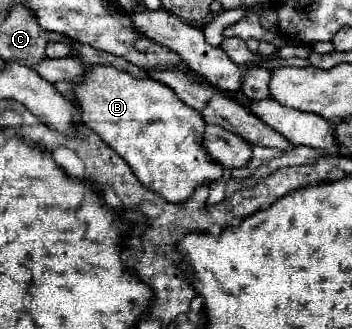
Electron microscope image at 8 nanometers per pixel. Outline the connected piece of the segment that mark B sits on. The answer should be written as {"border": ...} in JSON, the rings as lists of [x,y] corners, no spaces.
{"border":[[[90,65],[84,79],[74,83],[74,95],[80,109],[80,121],[98,133],[134,171],[134,175],[160,193],[164,199],[180,203],[188,199],[198,185],[222,177],[222,167],[214,163],[202,147],[204,119],[176,99],[166,85],[148,77],[138,79],[106,65]]]}

